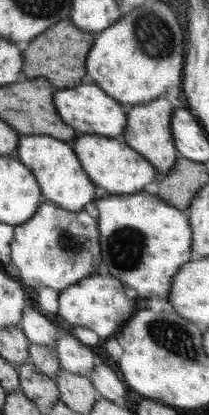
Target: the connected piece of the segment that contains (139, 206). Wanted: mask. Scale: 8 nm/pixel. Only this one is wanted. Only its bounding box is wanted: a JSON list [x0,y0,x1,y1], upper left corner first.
[95,191,193,298]

